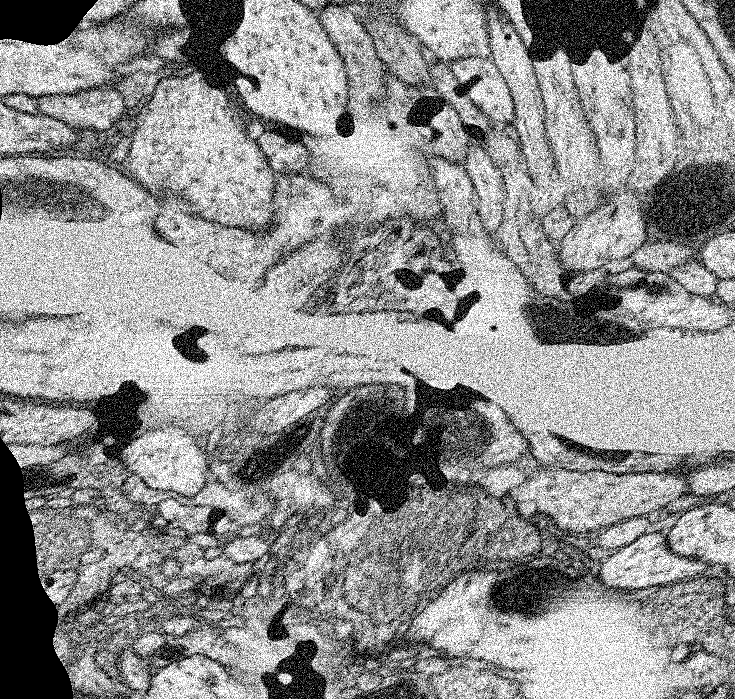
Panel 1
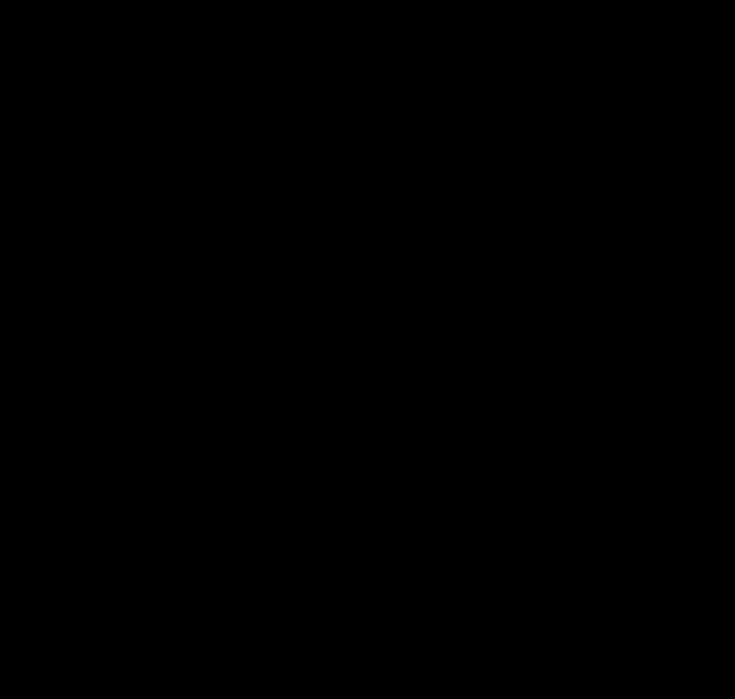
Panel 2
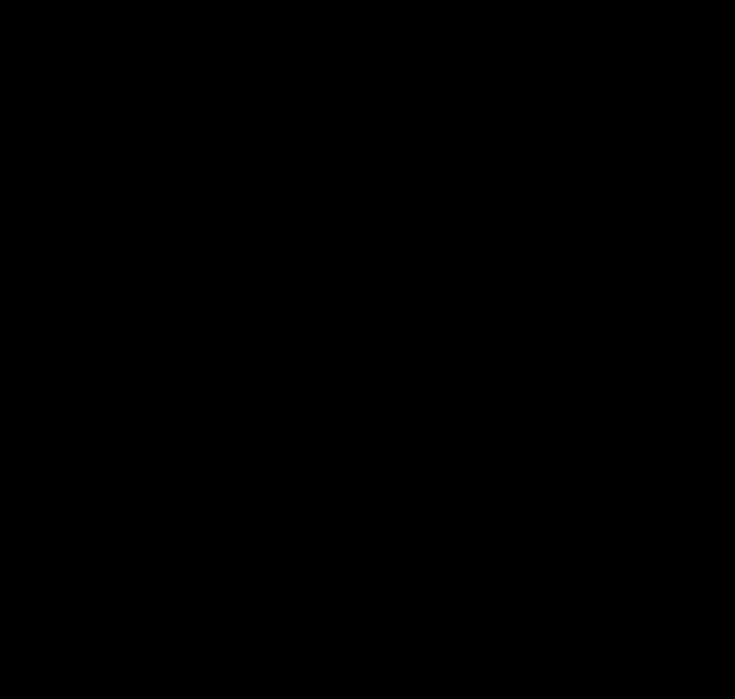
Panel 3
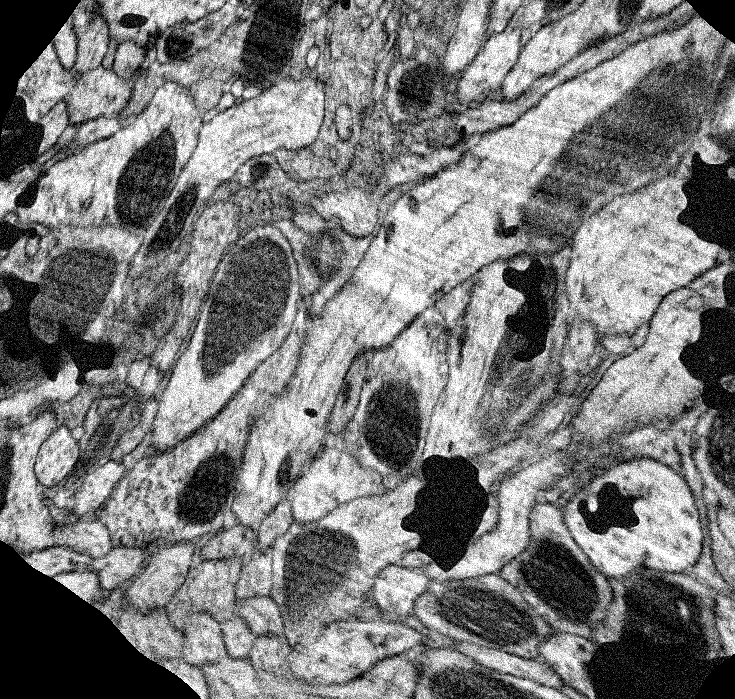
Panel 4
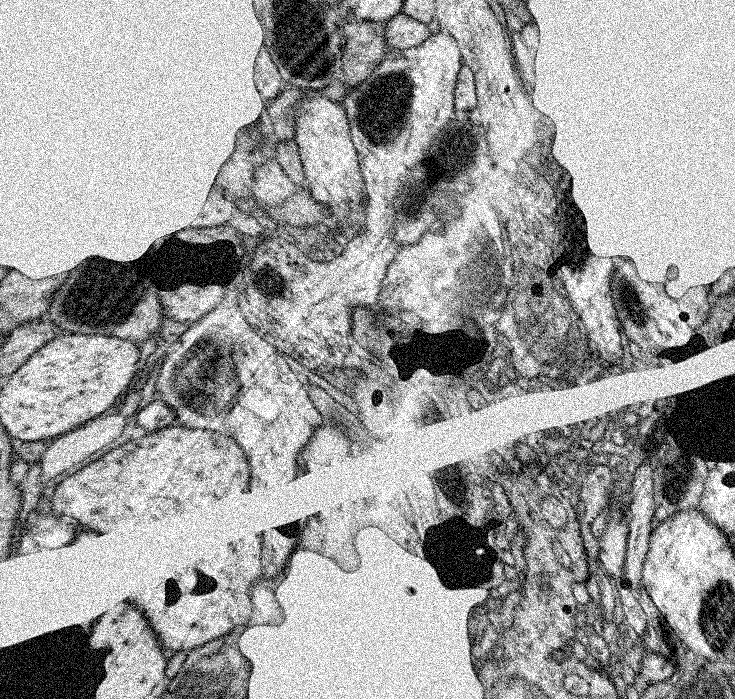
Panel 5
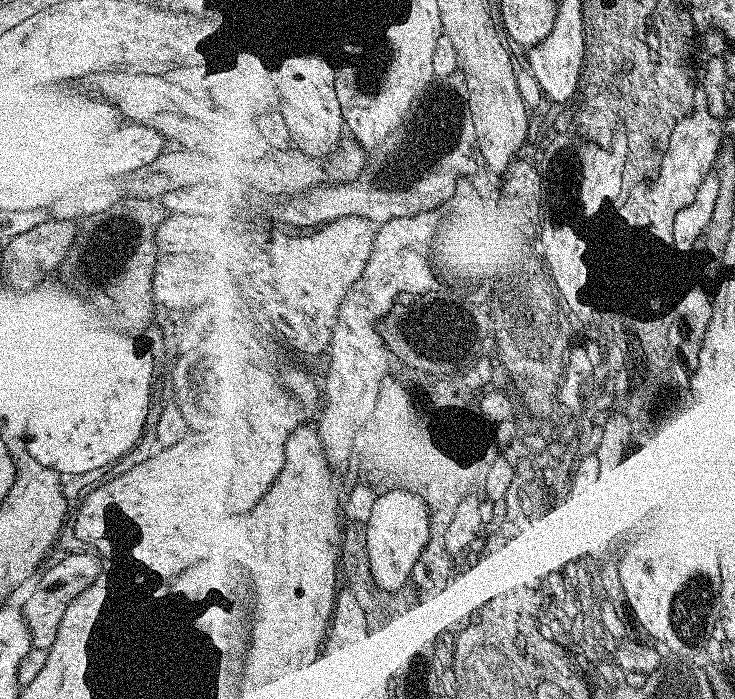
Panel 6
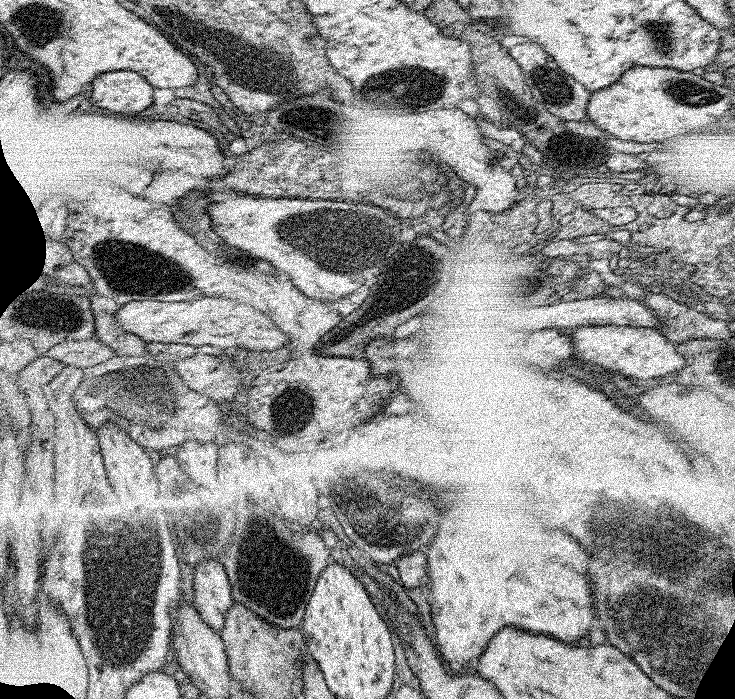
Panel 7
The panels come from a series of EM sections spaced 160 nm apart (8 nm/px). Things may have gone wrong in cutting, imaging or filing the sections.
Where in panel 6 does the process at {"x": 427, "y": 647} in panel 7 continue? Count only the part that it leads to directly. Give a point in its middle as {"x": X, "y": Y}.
{"x": 73, "y": 574}

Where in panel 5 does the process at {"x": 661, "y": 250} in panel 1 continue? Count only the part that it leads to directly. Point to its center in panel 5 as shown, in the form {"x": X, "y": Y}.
{"x": 366, "y": 52}

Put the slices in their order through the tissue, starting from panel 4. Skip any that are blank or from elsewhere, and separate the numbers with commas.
4, 7, 5, 6, 1

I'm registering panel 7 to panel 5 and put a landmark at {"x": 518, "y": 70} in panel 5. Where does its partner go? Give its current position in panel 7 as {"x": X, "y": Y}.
{"x": 120, "y": 120}

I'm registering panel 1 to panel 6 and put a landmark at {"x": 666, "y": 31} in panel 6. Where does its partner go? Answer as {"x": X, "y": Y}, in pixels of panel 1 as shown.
{"x": 683, "y": 678}

